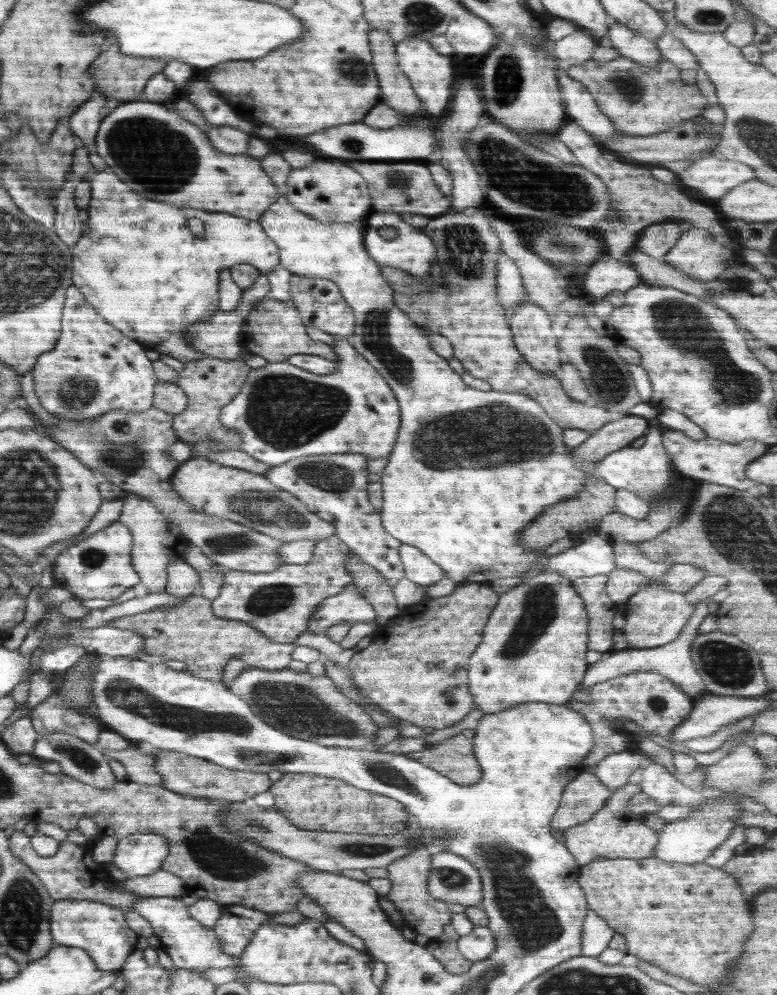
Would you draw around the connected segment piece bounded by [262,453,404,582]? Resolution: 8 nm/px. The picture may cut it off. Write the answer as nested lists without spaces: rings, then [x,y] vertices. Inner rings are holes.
[[[340,453],[327,455],[309,455],[294,458],[286,464],[272,466],[268,472],[264,472],[266,477],[279,489],[288,491],[300,502],[304,503],[308,510],[317,514],[322,520],[329,522],[336,527],[335,536],[344,542],[354,554],[362,558],[364,564],[376,568],[378,573],[389,580],[404,580],[404,568],[400,562],[399,548],[401,543],[392,536],[388,535],[381,524],[381,512],[374,507],[367,495],[368,482],[368,458],[364,454]]]

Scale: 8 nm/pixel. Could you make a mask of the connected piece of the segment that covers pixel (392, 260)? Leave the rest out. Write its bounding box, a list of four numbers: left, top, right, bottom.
[363,224,436,280]

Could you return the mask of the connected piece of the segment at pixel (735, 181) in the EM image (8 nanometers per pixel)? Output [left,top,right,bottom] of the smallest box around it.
[680,156,756,200]

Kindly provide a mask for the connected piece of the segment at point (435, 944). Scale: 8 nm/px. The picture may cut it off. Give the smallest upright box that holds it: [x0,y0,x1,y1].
[426,924,472,975]

